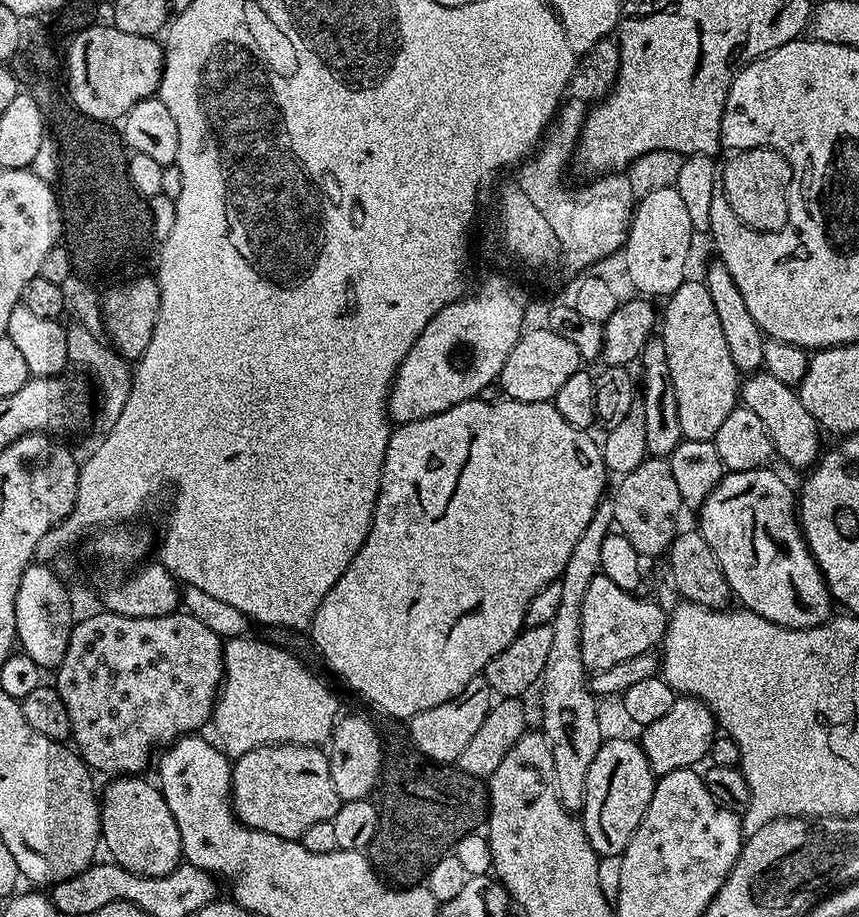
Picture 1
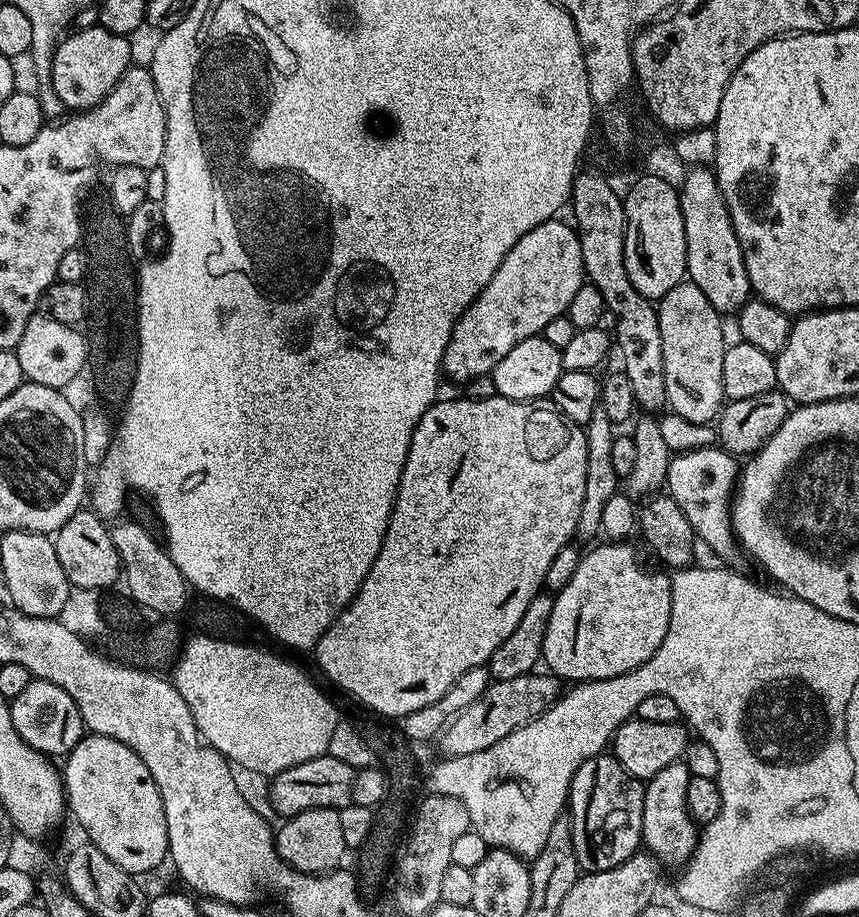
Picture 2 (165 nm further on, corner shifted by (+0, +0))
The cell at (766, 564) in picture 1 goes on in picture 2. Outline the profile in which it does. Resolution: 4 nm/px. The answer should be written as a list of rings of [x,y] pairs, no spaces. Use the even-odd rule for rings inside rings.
[[[719,446],[675,453],[668,467],[667,495],[671,496],[674,502],[678,502],[682,514],[686,514],[686,522],[690,522],[699,543],[703,547],[705,544],[714,555],[725,556],[728,560],[734,559],[736,552],[738,556],[730,515],[730,501],[737,483],[737,457]]]

